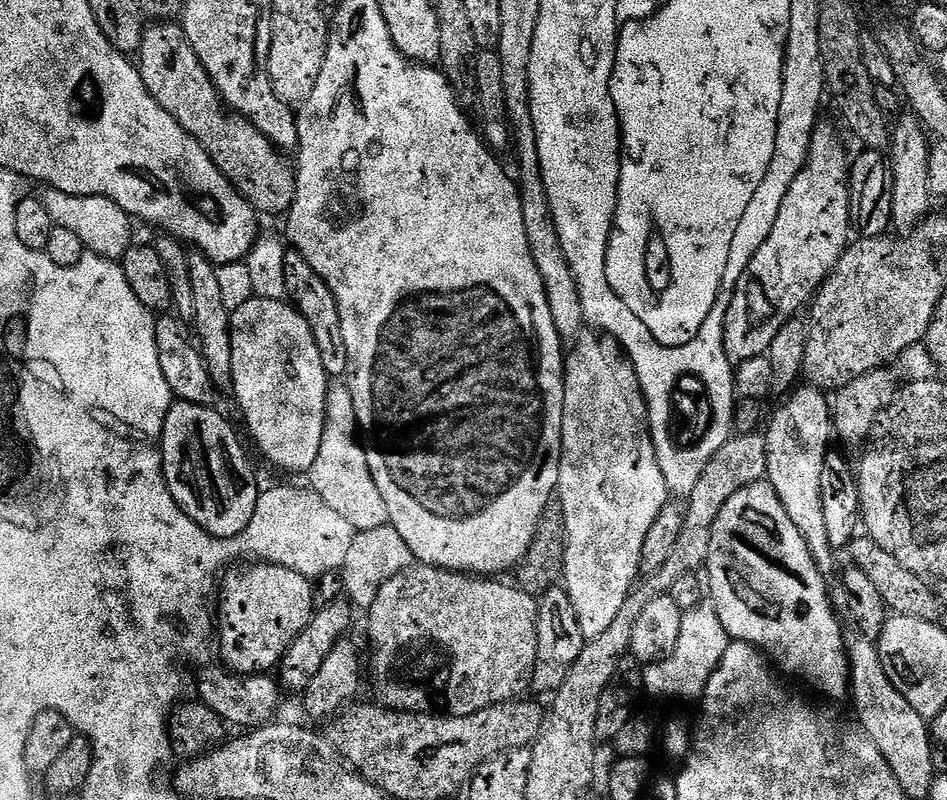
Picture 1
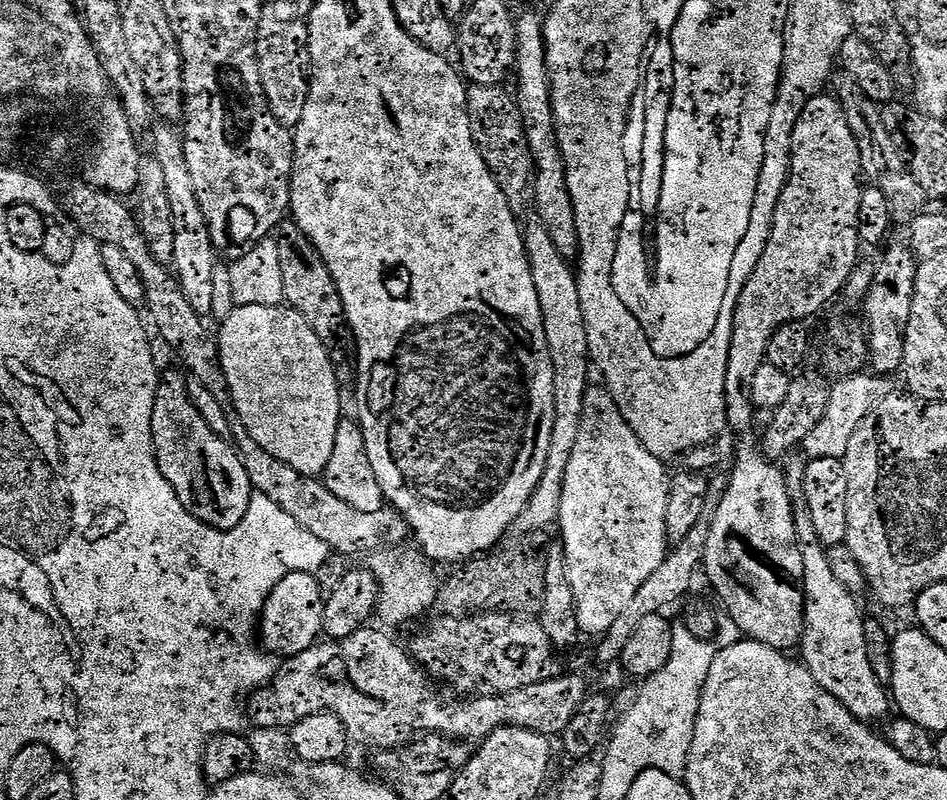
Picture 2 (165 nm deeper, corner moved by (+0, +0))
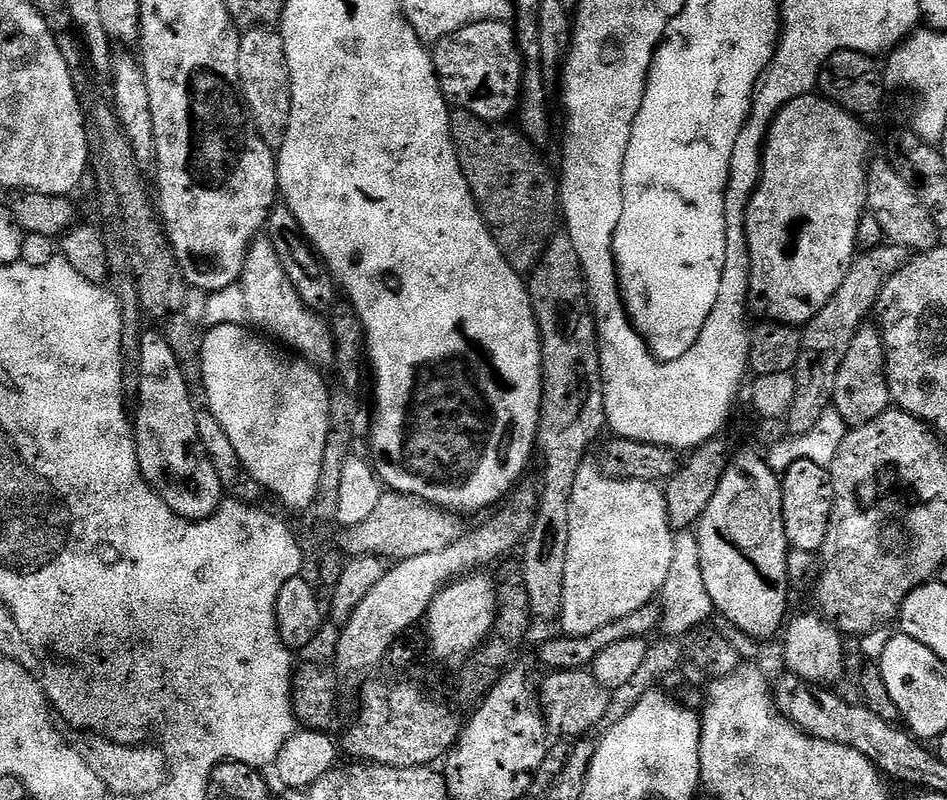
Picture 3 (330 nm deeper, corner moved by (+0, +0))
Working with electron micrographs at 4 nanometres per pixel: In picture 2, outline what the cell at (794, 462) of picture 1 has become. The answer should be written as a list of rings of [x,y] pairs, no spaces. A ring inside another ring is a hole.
[[[792,454],[782,464],[784,481],[796,514],[796,536],[800,539],[804,567],[804,633],[800,636],[798,652],[804,655],[802,663],[810,674],[831,696],[838,698],[838,702],[842,702],[850,714],[854,714],[857,720],[873,722],[887,714],[890,696],[885,685],[874,678],[874,670],[870,670],[864,637],[865,617],[860,616],[857,597],[846,586],[842,586],[830,570],[828,549],[820,543],[814,524],[810,522],[808,508],[804,505],[805,463],[803,455]]]

